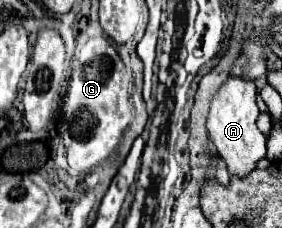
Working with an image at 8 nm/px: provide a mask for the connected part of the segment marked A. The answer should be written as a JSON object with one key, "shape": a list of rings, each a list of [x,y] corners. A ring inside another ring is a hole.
{"shape":[[[228,77],[210,101],[208,113],[208,137],[216,145],[218,155],[226,161],[232,175],[246,175],[256,167],[256,161],[266,157],[266,137],[258,131],[258,105],[256,83],[242,77]]]}

